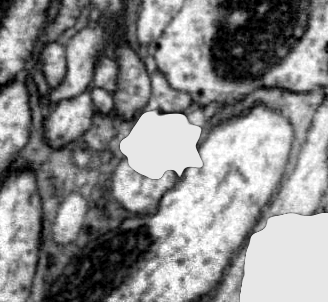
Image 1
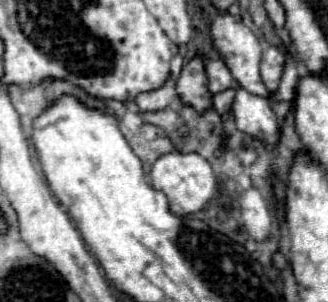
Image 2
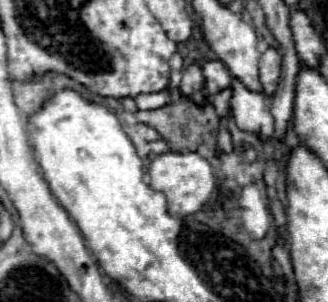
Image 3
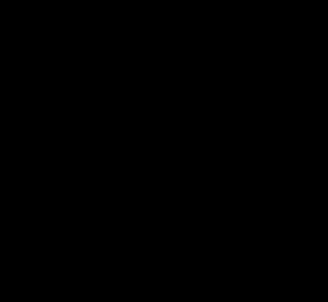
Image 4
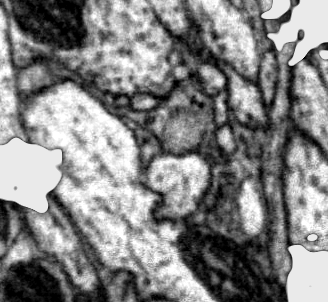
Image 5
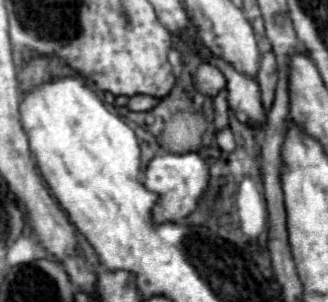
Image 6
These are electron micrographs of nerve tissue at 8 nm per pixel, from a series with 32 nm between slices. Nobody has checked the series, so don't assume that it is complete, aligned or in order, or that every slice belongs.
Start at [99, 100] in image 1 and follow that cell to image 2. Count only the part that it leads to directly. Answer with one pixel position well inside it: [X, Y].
[223, 102]

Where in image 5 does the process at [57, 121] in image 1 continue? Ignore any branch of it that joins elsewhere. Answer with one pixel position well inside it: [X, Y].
[245, 101]

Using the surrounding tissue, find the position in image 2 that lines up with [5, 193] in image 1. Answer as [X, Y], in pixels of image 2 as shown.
[322, 193]

